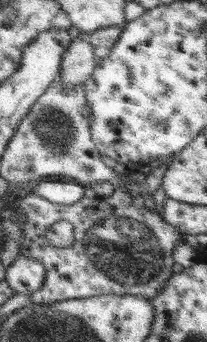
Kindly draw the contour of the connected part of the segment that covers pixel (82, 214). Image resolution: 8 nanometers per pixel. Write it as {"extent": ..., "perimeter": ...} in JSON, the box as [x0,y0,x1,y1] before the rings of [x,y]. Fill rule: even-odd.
{"extent":[16,168,183,304],"perimeter":[[[133,168],[130,174],[124,176],[124,185],[115,189],[113,195],[105,198],[95,196],[93,199],[83,199],[73,205],[52,203],[46,198],[33,193],[27,195],[19,203],[16,211],[25,214],[25,233],[21,243],[21,256],[38,259],[47,269],[47,277],[43,287],[29,294],[32,304],[55,304],[56,302],[85,297],[102,296],[105,294],[133,294],[143,298],[151,298],[159,294],[165,282],[173,276],[173,249],[178,243],[183,243],[181,231],[165,221],[156,209],[133,205],[133,199],[126,187],[130,183],[144,183],[146,175]],[[56,221],[69,221],[75,226],[75,245],[73,247],[53,247],[45,240],[45,232]]]}

